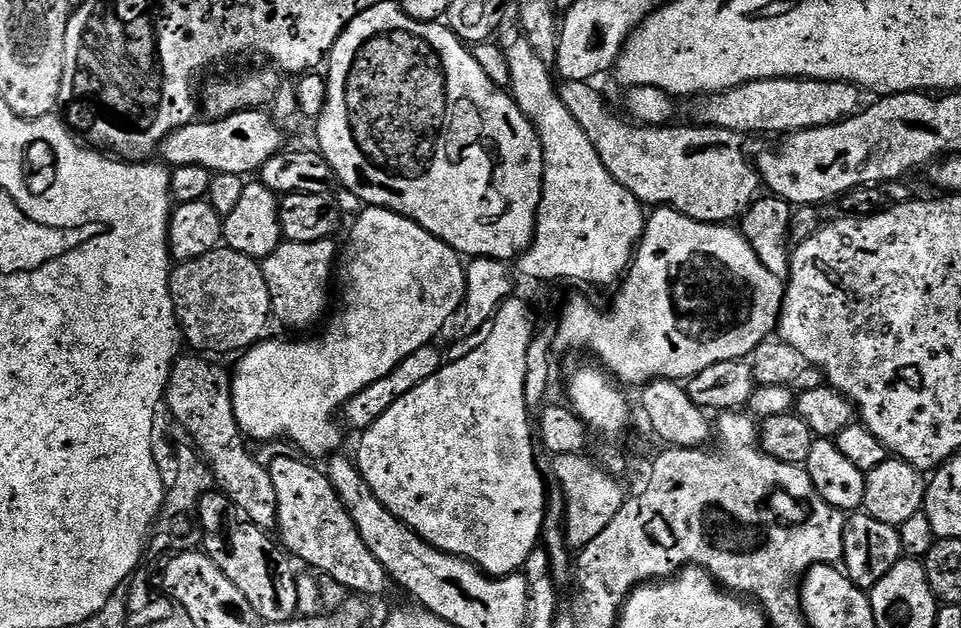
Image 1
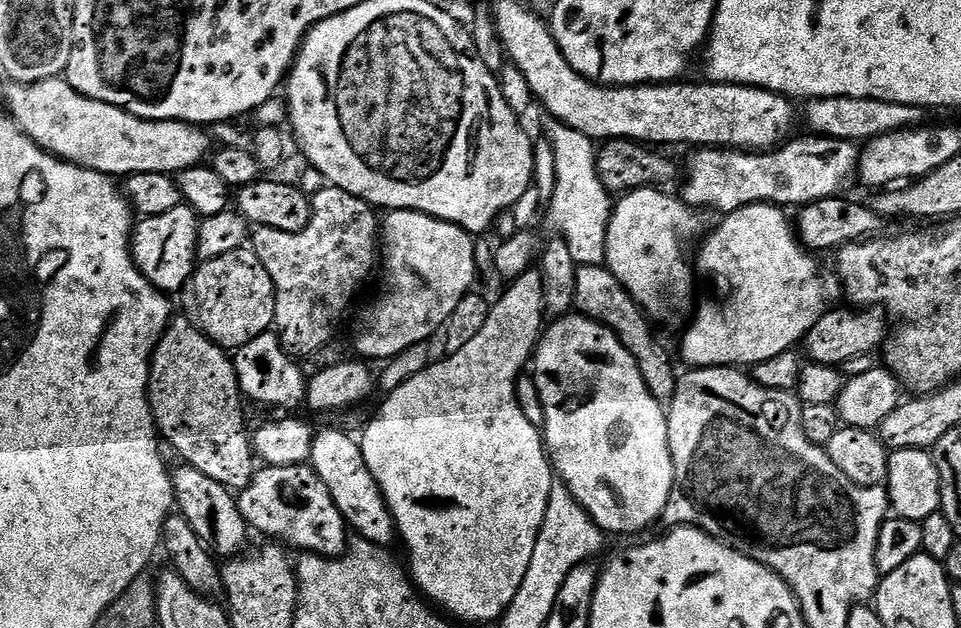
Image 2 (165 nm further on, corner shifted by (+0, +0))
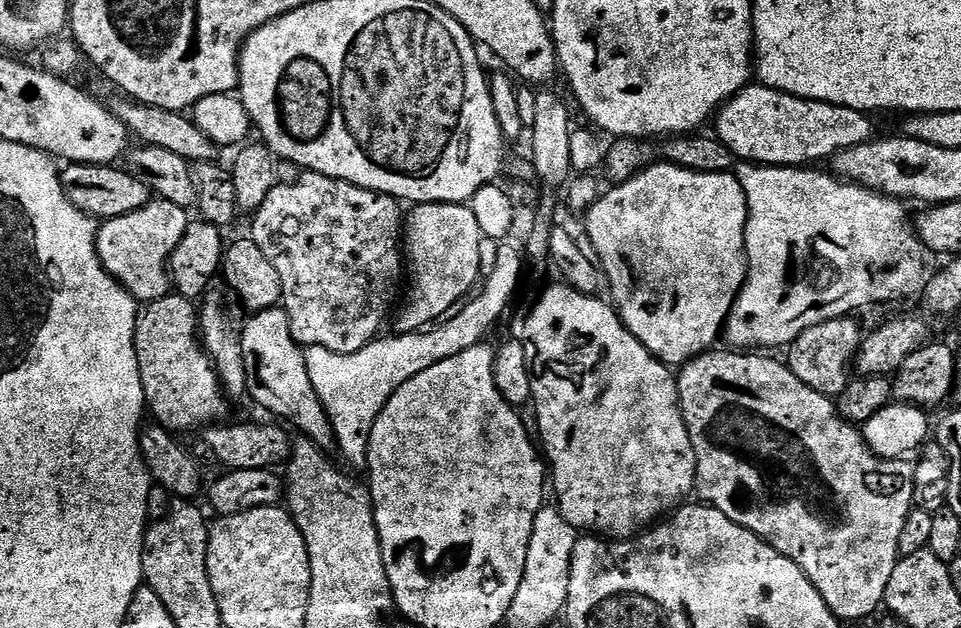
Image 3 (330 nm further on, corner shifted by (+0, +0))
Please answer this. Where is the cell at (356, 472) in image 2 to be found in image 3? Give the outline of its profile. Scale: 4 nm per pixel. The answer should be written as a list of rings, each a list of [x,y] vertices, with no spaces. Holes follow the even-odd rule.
[[[283,307],[264,308],[247,318],[248,325],[243,325],[240,334],[248,375],[247,395],[253,396],[266,411],[281,416],[276,418],[289,420],[294,427],[301,428],[304,431],[301,433],[319,448],[331,449],[336,444],[332,423],[314,390],[314,382],[310,382],[304,361],[305,349],[292,337],[290,318],[284,313]]]

